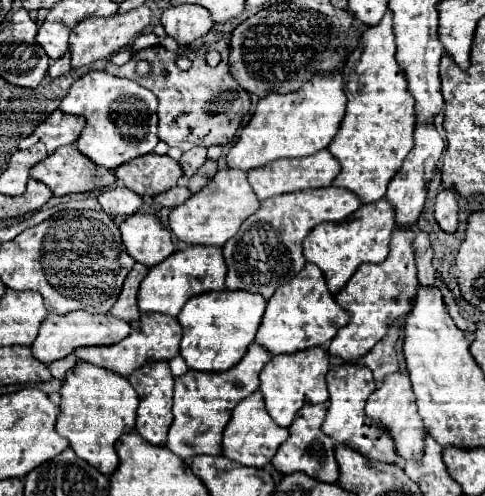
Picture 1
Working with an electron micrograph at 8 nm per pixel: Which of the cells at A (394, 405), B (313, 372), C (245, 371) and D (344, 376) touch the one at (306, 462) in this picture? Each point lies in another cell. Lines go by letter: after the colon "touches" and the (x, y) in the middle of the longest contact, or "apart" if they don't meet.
A: apart
B: touches (301, 407)
C: apart
D: touches (323, 430)

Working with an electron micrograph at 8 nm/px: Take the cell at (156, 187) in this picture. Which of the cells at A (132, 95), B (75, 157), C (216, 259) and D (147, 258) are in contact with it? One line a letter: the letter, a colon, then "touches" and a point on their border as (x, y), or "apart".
A: touches (134, 159)
B: touches (115, 175)
C: apart
D: apart

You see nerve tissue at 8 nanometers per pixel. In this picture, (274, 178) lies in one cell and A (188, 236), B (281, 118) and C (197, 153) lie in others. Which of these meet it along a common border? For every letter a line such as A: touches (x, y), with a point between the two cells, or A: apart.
A: touches (251, 187)
B: touches (287, 158)
C: apart

